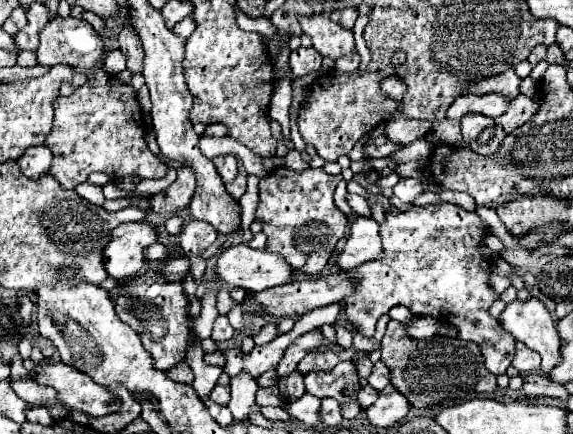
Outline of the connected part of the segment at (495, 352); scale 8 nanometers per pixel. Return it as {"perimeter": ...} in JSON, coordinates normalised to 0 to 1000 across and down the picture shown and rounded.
{"perimeter":[[[764,468],[743,477],[719,477],[709,491],[684,477],[674,491],[674,514],[663,518],[663,546],[670,569],[670,592],[635,606],[632,615],[614,620],[614,638],[625,643],[625,671],[600,694],[600,717],[607,740],[621,753],[625,767],[649,776],[656,758],[656,740],[663,726],[677,721],[688,703],[712,707],[723,726],[754,726],[771,744],[796,749],[799,776],[810,786],[831,786],[841,800],[845,841],[859,864],[876,864],[894,827],[901,781],[869,753],[869,740],[852,726],[855,703],[869,689],[866,671],[855,661],[859,611],[834,583],[834,565],[841,555],[841,523],[848,514],[831,495],[792,468]]]}

